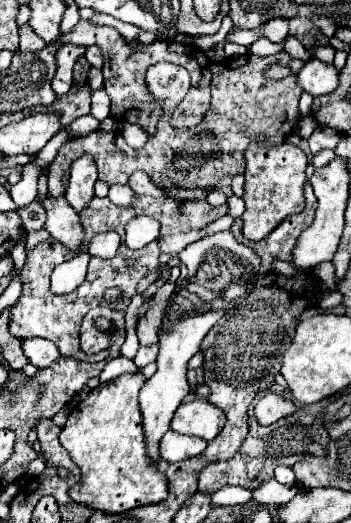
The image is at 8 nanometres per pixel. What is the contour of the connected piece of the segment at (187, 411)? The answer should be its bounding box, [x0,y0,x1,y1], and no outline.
[172,401,226,441]

